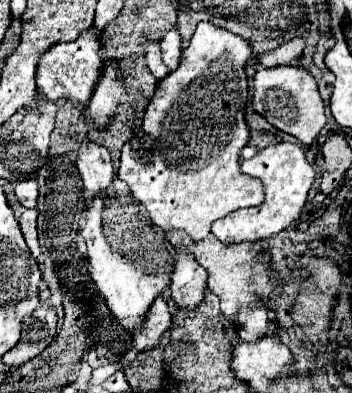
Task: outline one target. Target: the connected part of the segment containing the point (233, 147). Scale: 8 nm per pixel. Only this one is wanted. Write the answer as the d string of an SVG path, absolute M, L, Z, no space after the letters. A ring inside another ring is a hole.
M201 23L189 45L181 53L177 71L159 81L157 91L145 111L143 135L135 141L127 141L121 153L119 179L123 179L131 193L147 207L151 221L165 233L173 229L187 231L193 241L201 241L209 235L213 221L229 215L241 207L253 207L263 201L263 185L239 169L239 151L249 141L249 129L245 123L247 103L247 75L245 61L251 49L243 37L217 29L215 25Z

